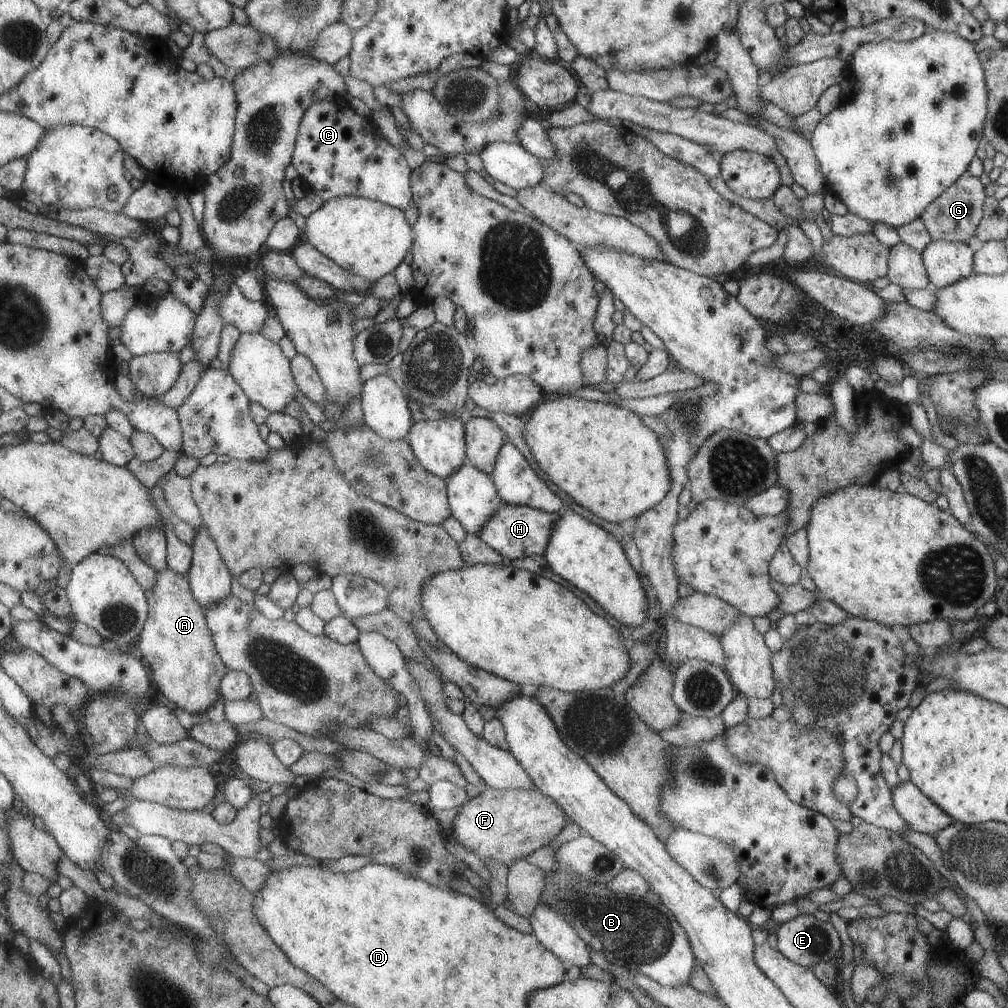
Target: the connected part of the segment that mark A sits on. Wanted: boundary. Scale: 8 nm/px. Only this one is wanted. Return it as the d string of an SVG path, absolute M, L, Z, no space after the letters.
M149 527L141 530L133 537L134 543L143 560L146 560L158 572L158 582L152 589L146 589L146 595L150 602L150 615L146 620L146 626L142 630L136 642L142 659L152 670L152 676L160 692L177 707L192 713L207 710L213 702L217 702L222 692L223 677L230 671L225 664L221 653L216 647L214 636L208 624L204 606L195 598L190 577L175 572L168 565L168 536L161 527Z

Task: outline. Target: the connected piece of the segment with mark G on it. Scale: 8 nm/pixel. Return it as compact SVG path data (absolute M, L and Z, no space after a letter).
M963 174L949 188L946 188L933 202L930 202L920 214L924 227L932 240L959 241L966 243L973 236L981 217L986 197L979 177Z

